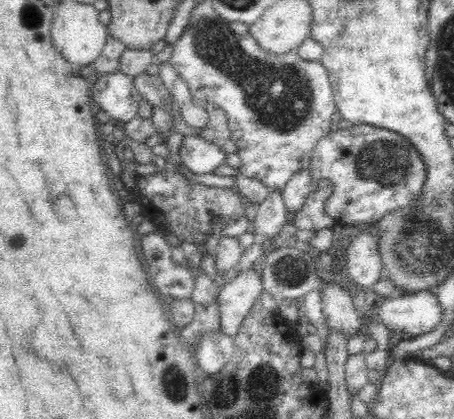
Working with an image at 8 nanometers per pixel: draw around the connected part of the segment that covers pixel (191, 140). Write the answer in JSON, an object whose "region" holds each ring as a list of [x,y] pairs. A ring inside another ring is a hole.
{"region":[[[193,134],[181,137],[179,143],[181,163],[193,173],[213,173],[215,167],[223,165],[225,152],[221,147]]]}

